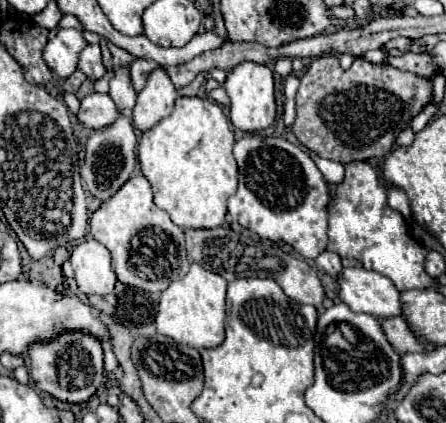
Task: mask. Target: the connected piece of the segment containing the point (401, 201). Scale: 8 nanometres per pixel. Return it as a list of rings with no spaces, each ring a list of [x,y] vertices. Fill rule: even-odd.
[[[389,188],[389,198],[387,198],[387,202],[389,202],[389,206],[391,206],[393,210],[397,210],[405,220],[411,218],[409,200],[407,200],[407,196],[405,196],[403,190],[399,190],[399,188]]]

